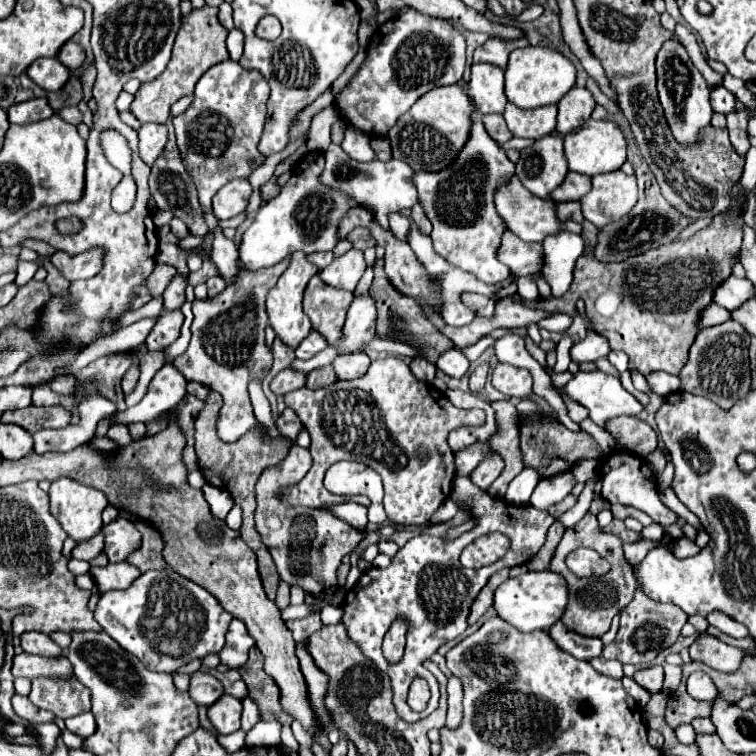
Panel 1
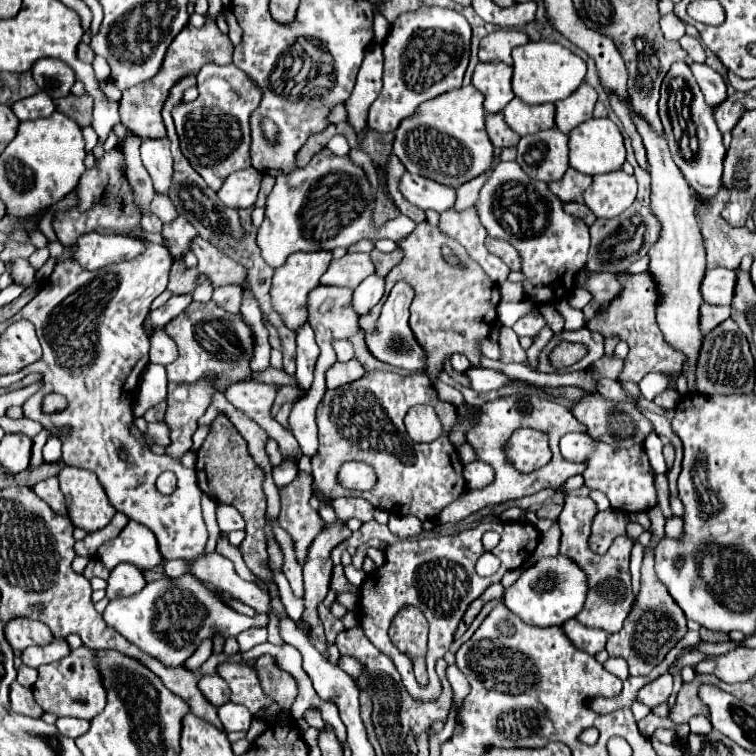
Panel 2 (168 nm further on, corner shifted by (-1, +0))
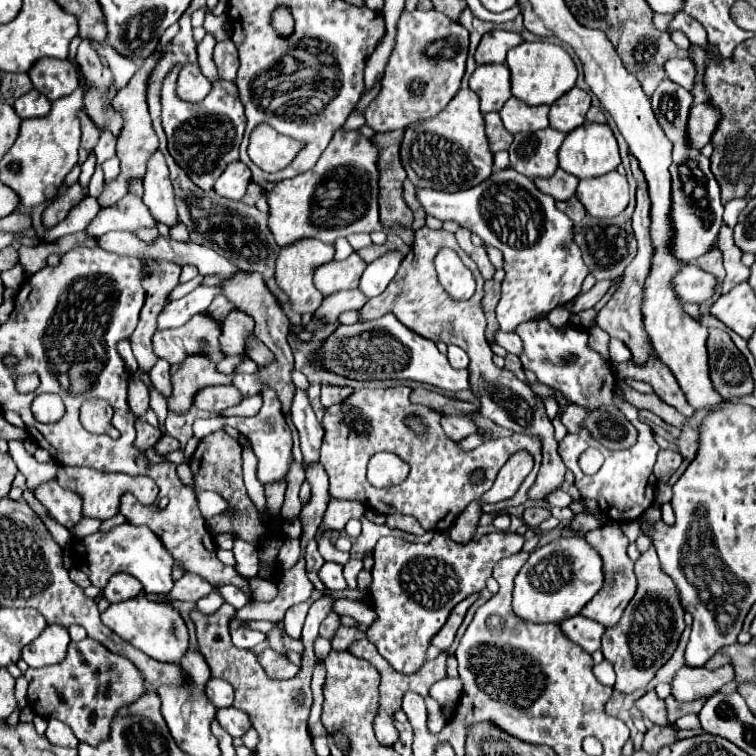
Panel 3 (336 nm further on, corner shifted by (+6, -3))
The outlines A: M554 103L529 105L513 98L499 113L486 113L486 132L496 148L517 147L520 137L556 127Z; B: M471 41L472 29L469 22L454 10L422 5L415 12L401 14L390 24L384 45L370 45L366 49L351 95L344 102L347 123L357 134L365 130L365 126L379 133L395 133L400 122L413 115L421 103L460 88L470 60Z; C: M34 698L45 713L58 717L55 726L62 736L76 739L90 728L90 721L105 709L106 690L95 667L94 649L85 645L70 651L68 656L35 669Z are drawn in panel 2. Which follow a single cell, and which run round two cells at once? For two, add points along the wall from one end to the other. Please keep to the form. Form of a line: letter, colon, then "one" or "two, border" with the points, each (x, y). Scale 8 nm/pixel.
A: two, border (502, 112), (504, 121), (519, 137)
B: two, border (382, 45), (383, 71), (381, 86), (378, 95), (368, 107), (367, 125)
C: two, border (58, 717), (81, 717), (89, 721)

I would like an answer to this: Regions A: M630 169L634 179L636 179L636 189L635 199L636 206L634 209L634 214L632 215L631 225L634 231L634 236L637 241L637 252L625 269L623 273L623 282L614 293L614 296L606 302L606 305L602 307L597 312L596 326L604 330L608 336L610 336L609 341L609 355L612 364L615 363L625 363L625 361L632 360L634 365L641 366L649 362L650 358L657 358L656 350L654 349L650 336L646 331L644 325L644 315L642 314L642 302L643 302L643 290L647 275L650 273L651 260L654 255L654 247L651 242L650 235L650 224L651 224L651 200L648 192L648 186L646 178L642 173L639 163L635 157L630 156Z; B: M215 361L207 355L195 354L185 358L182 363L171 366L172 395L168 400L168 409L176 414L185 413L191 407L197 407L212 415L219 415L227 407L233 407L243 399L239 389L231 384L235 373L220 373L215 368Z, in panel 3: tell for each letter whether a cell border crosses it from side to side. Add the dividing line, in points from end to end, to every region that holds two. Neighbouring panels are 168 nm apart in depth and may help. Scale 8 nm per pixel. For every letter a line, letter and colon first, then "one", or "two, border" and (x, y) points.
A: two, border (611, 338), (617, 338), (625, 346), (631, 355), (631, 359)
B: two, border (230, 383), (219, 382), (202, 386), (193, 395), (191, 403), (193, 405)

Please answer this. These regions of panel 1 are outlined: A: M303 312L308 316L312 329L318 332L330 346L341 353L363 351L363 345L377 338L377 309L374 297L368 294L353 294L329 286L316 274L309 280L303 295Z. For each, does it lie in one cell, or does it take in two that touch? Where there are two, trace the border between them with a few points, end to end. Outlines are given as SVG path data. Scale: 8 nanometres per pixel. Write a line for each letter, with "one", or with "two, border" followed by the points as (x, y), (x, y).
A: two, border (353, 294), (342, 326), (342, 337), (332, 345)

